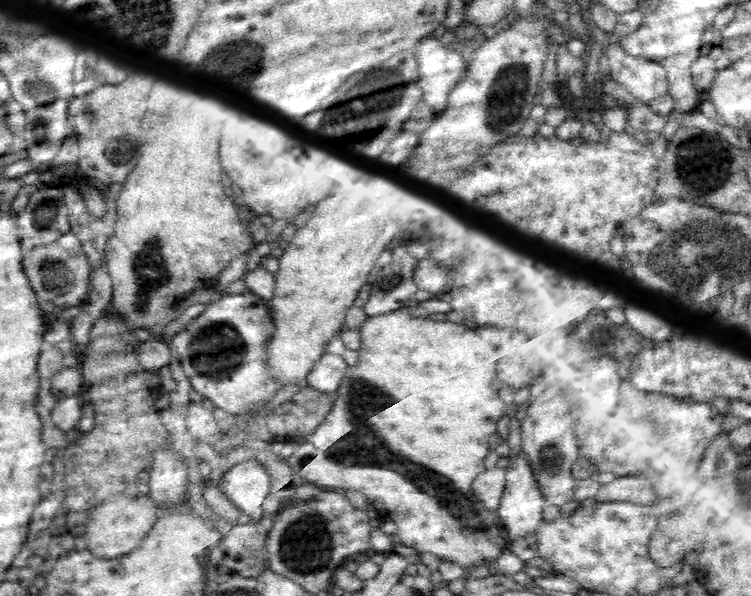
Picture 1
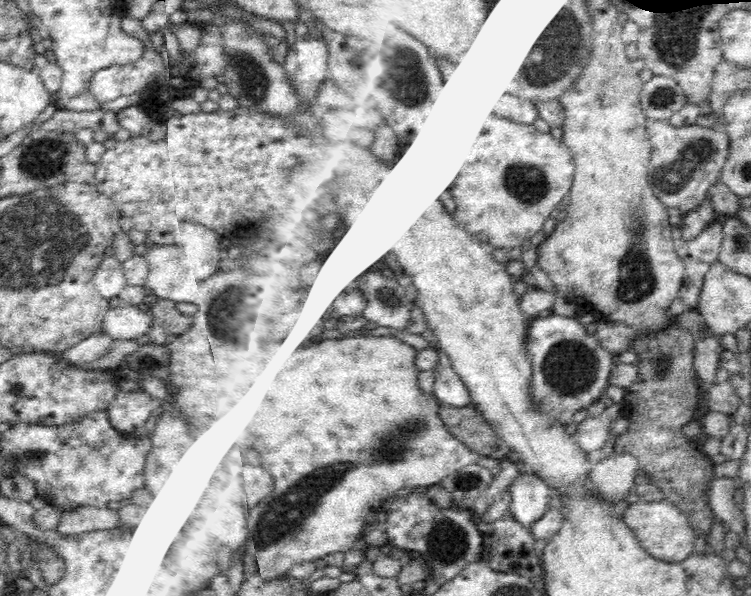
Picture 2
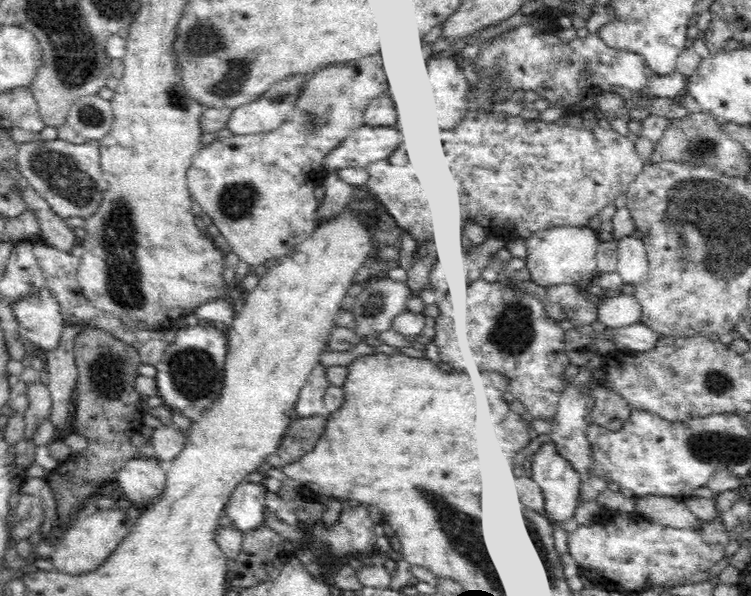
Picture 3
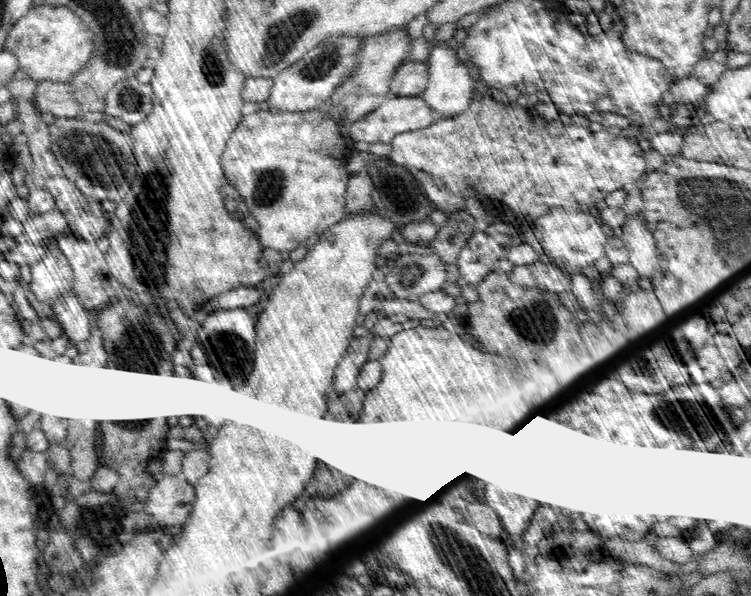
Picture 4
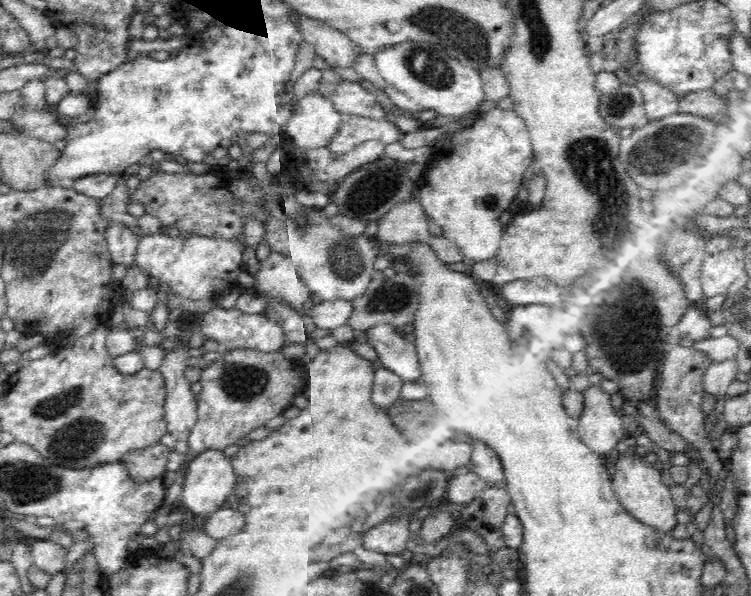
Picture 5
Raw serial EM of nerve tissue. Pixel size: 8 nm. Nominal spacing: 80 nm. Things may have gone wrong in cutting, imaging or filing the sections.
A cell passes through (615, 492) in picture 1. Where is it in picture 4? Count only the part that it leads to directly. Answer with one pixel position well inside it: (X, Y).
(639, 552)

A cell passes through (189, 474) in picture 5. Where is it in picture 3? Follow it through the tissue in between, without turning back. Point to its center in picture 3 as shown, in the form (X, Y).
(559, 484)

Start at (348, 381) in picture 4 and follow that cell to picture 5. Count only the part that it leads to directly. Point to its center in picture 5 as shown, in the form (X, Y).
(397, 355)

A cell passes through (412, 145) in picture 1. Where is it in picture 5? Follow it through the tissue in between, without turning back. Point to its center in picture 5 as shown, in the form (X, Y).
(354, 131)

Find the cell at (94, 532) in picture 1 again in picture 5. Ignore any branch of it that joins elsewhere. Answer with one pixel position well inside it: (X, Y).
(637, 485)

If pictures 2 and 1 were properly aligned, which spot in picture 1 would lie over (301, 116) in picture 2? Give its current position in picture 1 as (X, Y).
(446, 146)

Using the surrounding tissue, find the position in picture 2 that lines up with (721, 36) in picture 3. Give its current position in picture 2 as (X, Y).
(18, 52)

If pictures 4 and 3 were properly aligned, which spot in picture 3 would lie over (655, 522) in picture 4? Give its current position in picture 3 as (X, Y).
(690, 492)

